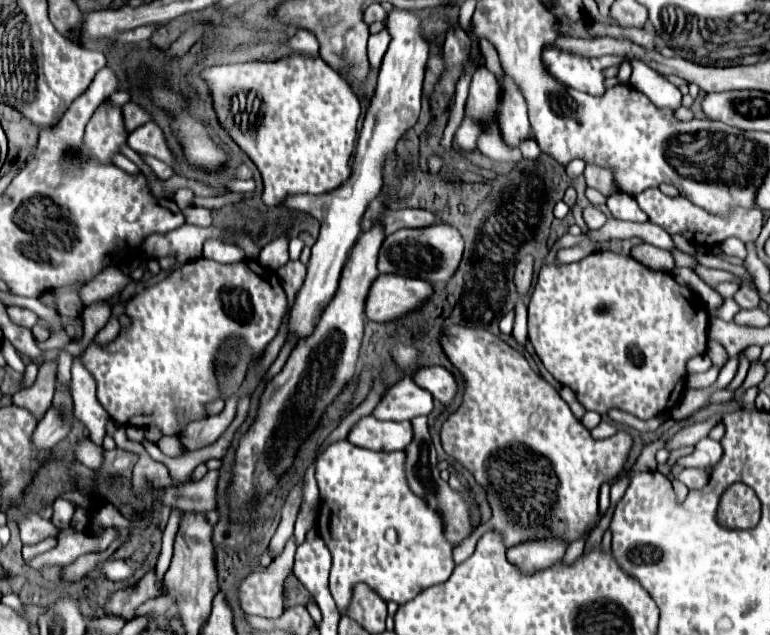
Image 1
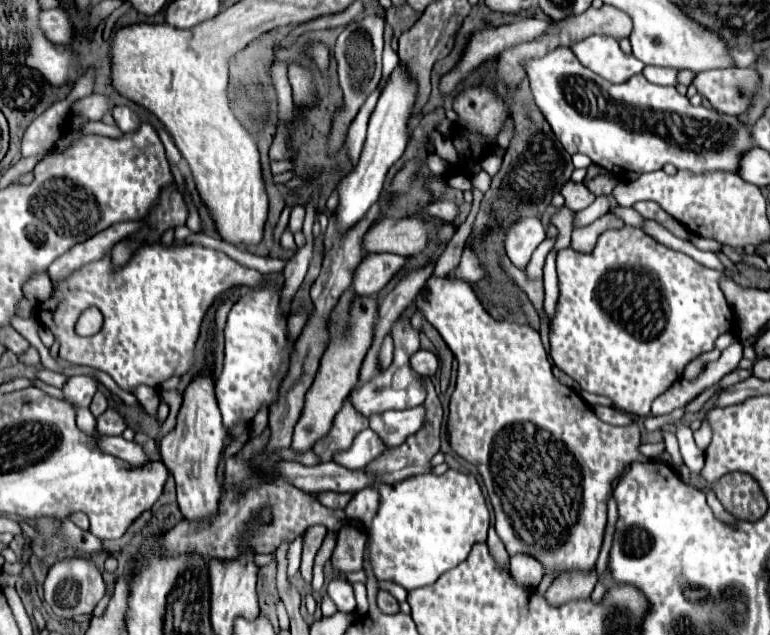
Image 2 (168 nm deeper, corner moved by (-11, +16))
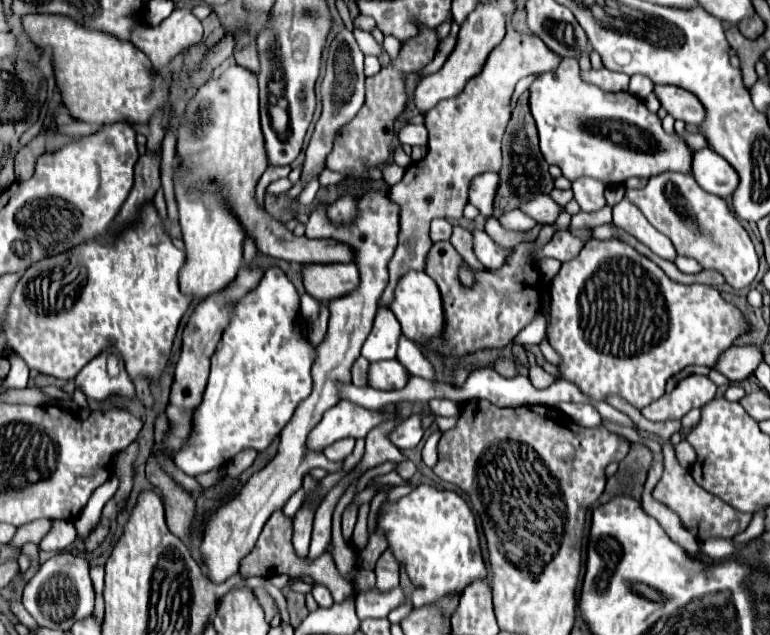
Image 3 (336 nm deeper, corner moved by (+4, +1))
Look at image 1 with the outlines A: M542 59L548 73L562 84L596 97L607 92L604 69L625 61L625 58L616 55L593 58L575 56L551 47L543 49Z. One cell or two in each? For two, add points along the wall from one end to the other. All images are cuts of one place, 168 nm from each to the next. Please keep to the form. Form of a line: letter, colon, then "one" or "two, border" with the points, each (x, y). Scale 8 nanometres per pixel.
A: one

